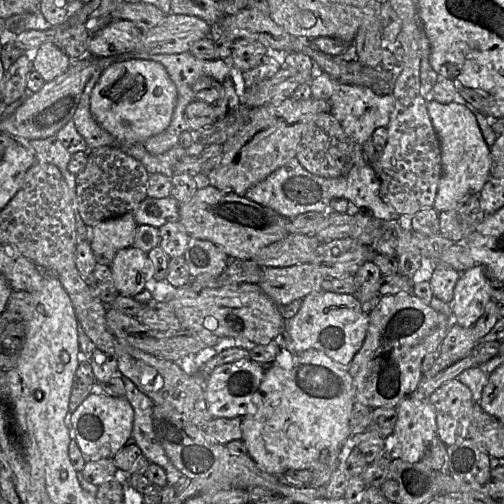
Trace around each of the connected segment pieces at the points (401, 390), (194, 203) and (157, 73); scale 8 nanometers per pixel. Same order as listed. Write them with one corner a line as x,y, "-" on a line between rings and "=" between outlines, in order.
412,292
379,296
369,311
365,340
348,366
356,402
372,409
394,407
417,389
426,354
438,352
452,326
450,315
437,312
=
212,185
198,189
192,198
182,203
179,208
180,223
184,226
190,237
207,240
219,246
231,259
251,260
264,247
277,242
287,234
288,221
273,209
263,206
246,195
225,193
=
128,57
103,71
91,93
90,111
120,144
144,145
148,138
168,128
176,103
176,85
161,63

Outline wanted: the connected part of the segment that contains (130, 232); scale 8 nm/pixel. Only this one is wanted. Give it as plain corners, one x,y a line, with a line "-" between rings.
132,212
93,226
90,229
90,245
97,262
110,266
119,250
133,246
137,227

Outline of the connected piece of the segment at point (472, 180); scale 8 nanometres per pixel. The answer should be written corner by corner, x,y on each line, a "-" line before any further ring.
427,101
428,113
441,147
442,172
433,208
438,212
455,208
460,202
479,195
490,177
490,148
487,146
475,115
467,107

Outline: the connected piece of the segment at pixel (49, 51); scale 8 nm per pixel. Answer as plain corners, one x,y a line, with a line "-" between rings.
45,42
39,47
35,55
33,69
46,82
51,82
64,74
72,62
72,59
58,45
53,42

